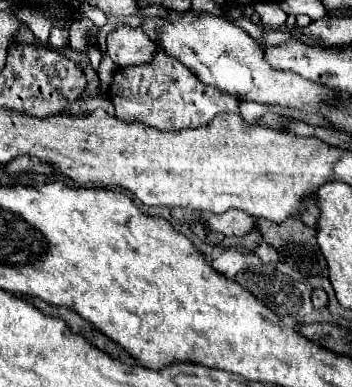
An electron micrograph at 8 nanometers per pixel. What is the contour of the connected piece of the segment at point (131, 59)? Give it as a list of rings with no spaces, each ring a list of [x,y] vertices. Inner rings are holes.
[[[121,25],[107,33],[107,51],[105,55],[113,59],[117,67],[137,65],[153,59],[153,43],[149,43],[147,35],[137,27]]]

